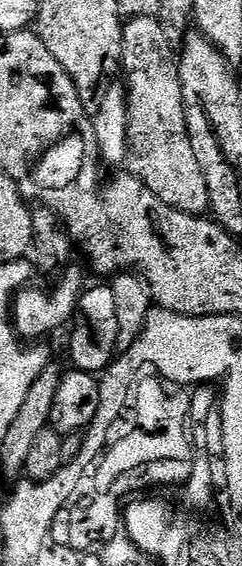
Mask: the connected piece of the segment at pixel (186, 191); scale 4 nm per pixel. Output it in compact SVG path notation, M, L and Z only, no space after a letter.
M158 17L135 18L124 25L121 70L125 78L127 74L126 173L145 183L149 192L169 204L169 208L206 215L211 208L209 188L189 140L177 50L165 36Z

